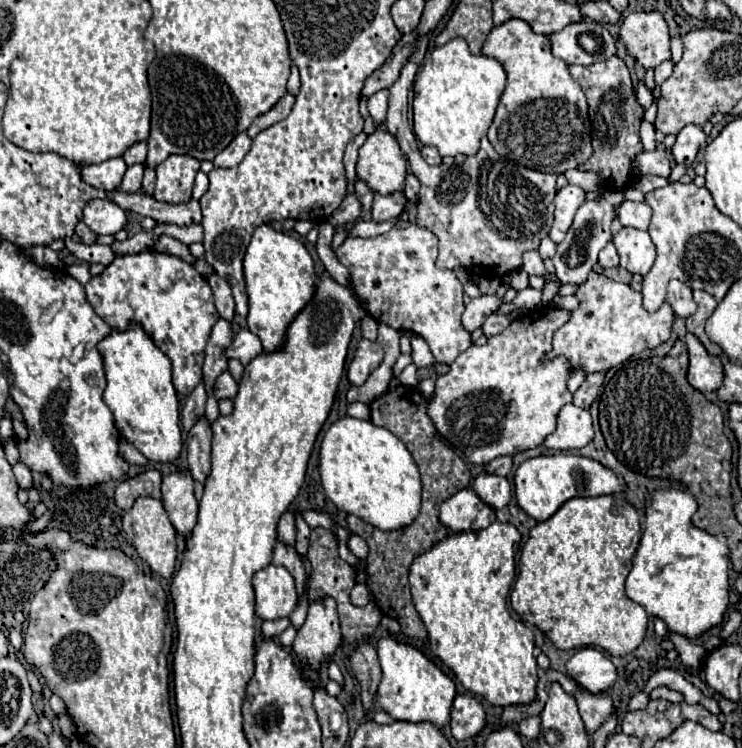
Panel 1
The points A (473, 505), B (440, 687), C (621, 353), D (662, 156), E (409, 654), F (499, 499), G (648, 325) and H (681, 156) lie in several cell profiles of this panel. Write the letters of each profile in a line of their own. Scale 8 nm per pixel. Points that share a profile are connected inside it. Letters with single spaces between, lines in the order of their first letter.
A
B E
C G
D
F
H

